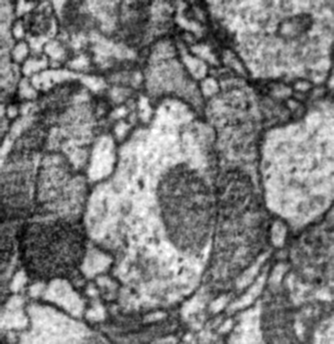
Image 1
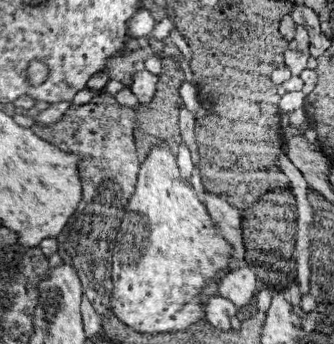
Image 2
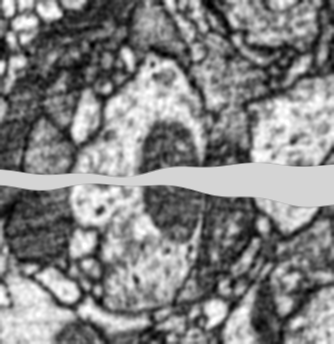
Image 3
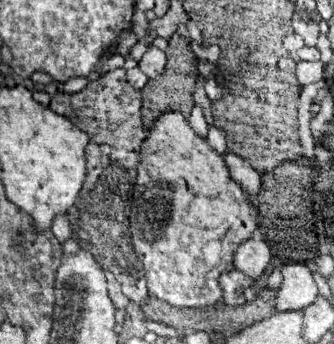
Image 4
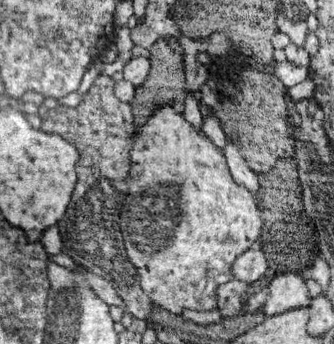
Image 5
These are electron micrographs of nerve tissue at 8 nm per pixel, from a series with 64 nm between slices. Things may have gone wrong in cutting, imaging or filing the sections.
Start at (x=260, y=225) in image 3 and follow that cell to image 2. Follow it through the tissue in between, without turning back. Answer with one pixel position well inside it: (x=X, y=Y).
(x=48, y=246)

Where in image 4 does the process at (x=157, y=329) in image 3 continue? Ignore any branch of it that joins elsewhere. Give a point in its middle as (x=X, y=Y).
(x=109, y=111)

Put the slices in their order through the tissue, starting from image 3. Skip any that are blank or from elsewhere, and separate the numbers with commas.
3, 1, 5, 4, 2

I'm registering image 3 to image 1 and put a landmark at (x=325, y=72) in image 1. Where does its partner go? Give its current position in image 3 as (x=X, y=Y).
(x=315, y=43)

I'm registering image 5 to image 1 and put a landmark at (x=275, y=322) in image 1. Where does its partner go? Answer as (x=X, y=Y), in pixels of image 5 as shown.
(x=66, y=321)

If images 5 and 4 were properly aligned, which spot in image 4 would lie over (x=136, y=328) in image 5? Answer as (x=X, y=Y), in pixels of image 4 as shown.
(x=140, y=324)

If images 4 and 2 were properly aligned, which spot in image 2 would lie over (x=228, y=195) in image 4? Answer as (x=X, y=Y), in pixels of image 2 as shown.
(x=211, y=228)

